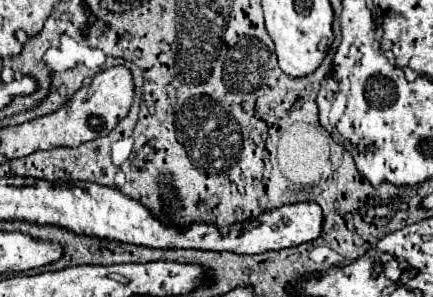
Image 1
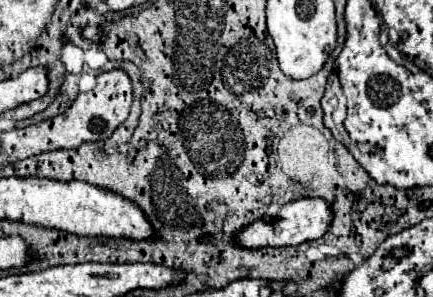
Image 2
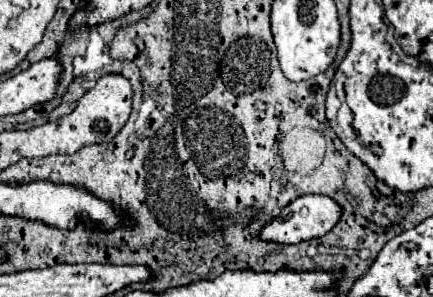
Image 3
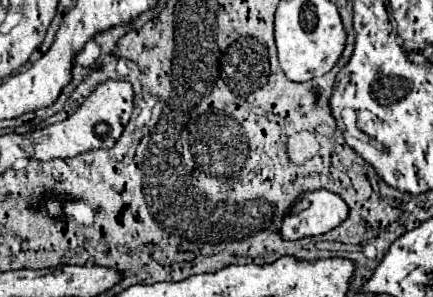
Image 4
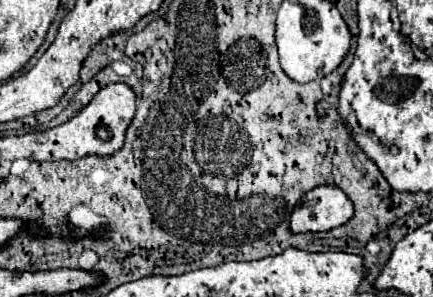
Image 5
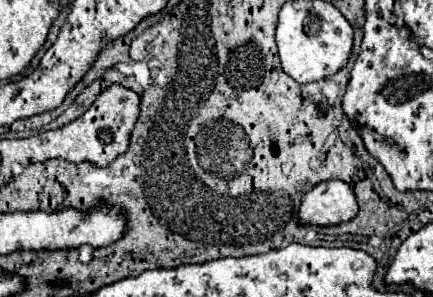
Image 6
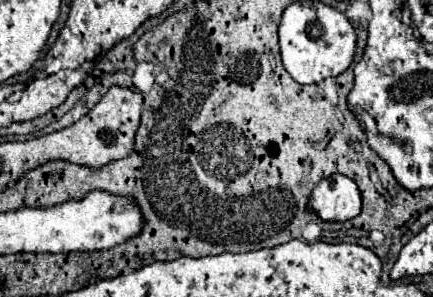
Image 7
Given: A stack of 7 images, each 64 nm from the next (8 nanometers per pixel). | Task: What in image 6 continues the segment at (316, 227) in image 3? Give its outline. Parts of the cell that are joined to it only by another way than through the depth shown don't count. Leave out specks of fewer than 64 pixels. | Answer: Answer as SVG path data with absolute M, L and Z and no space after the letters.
M328 180L304 194L298 222L302 226L336 226L352 220L358 212L358 202L352 188L340 180Z

